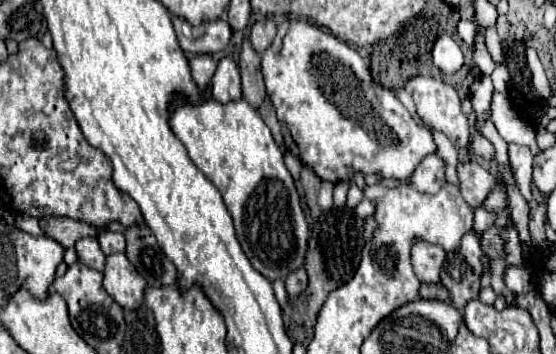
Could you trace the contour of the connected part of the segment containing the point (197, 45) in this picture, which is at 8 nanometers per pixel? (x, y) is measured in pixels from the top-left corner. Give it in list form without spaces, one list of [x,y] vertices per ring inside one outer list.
[[[172,17],[172,23],[176,29],[178,41],[186,53],[210,53],[210,55],[218,53],[228,45],[230,35],[232,35],[230,25],[222,19],[208,21],[208,29],[204,29],[204,35],[198,39],[194,39],[192,25],[186,19]]]

